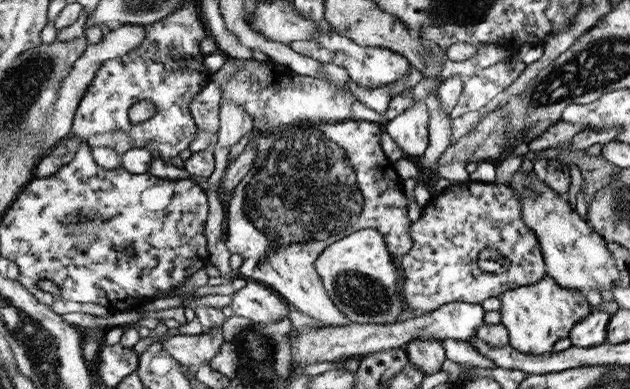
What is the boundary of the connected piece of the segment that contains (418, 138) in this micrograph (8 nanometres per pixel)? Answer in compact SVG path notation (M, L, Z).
M422 100L405 108L401 115L389 121L386 133L397 143L405 154L416 157L417 161L426 153L430 143L430 110Z

